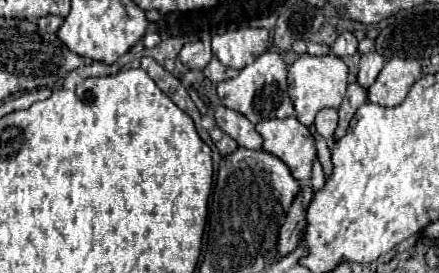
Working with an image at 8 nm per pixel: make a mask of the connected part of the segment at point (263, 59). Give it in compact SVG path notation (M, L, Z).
M277 51L259 55L251 65L241 69L235 79L221 81L217 85L217 95L225 107L243 113L253 123L259 123L263 119L285 119L295 113L293 101L287 93L287 63Z

